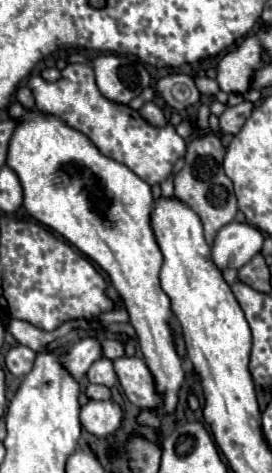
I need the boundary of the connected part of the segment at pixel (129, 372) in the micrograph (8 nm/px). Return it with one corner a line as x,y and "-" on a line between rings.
121,356
115,360
115,374
119,378
121,388
125,390
125,396
137,406
137,408
159,408
161,398
155,392
153,376
143,362
143,358
137,356

